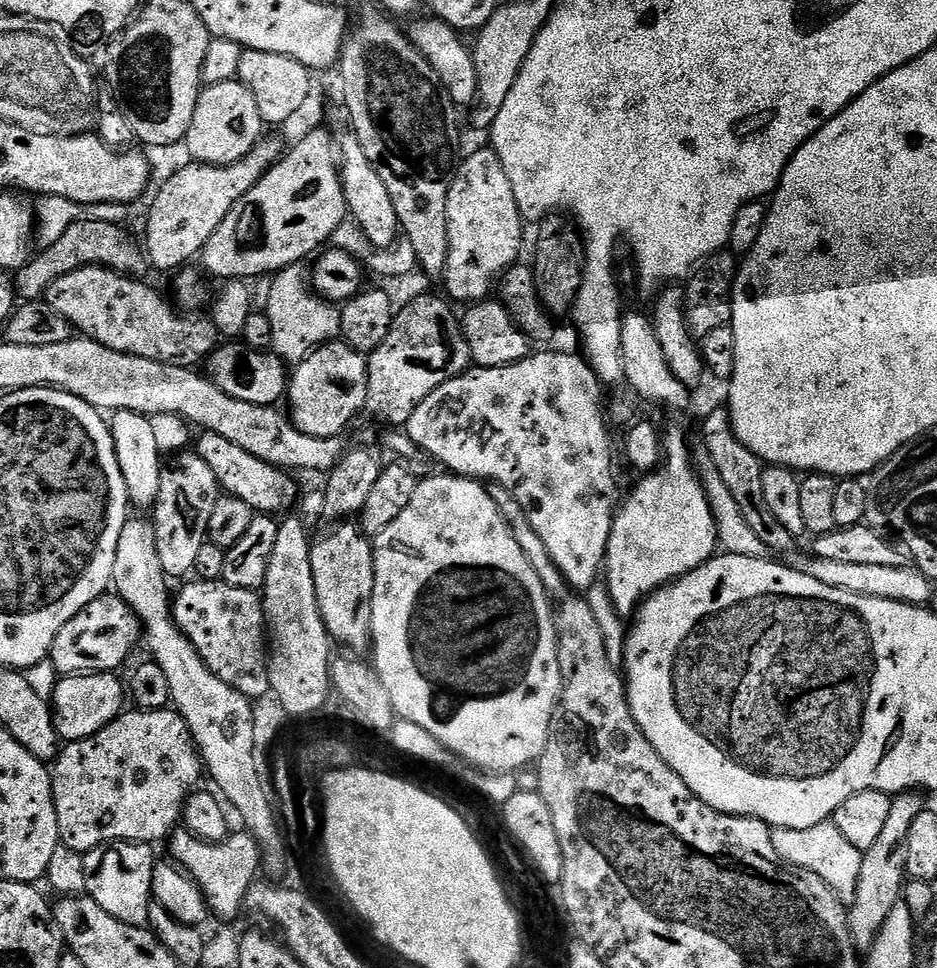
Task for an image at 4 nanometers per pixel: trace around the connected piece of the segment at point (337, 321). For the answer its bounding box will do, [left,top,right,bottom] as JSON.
[264,264,341,363]

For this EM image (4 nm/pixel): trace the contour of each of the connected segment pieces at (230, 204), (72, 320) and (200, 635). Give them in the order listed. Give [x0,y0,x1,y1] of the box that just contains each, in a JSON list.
[[142,134,285,273],[46,264,218,368],[172,579,272,702]]

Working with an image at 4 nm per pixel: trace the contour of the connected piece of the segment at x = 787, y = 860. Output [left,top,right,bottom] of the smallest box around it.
[772,822,864,898]

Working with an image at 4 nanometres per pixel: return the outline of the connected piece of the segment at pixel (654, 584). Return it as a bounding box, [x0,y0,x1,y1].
[602,432,718,618]

